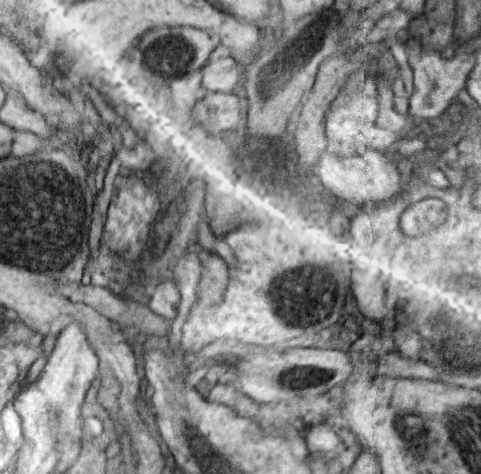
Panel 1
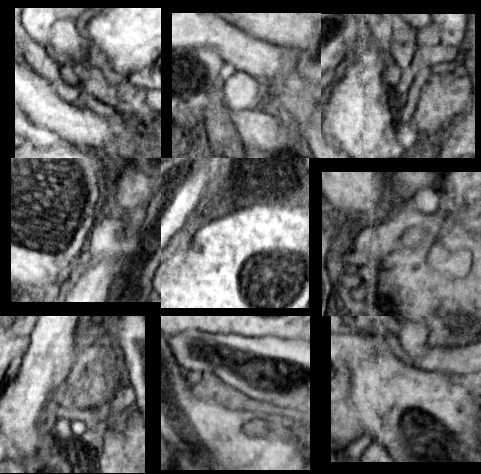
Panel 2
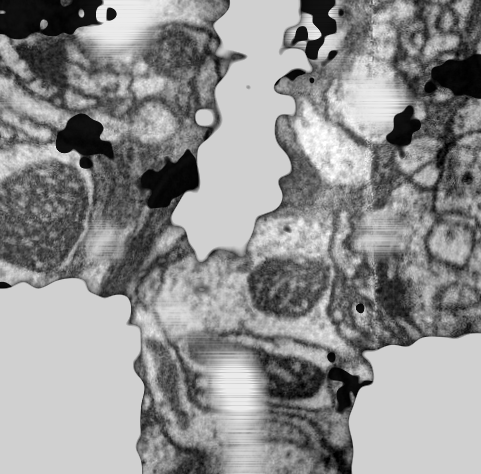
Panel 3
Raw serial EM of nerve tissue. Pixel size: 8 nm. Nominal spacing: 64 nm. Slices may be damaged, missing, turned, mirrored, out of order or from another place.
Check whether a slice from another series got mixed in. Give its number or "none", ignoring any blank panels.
none

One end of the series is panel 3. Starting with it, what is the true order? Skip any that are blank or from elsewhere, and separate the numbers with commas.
3, 2, 1

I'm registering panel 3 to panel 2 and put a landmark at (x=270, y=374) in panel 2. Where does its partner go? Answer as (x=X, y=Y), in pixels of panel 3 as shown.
(x=281, y=374)

